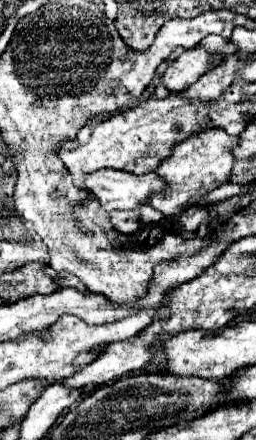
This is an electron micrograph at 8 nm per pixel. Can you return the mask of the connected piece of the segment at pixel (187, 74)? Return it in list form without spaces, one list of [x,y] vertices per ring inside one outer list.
[[[188,49],[176,61],[172,61],[162,75],[162,83],[168,91],[180,93],[196,83],[204,73],[210,71],[210,53],[204,49]]]

